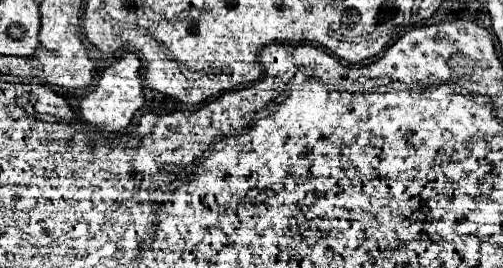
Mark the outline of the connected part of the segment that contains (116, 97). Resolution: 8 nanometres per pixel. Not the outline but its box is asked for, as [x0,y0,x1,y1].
[78,53,144,131]

